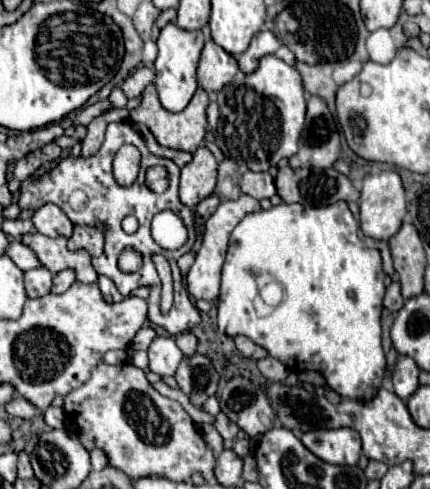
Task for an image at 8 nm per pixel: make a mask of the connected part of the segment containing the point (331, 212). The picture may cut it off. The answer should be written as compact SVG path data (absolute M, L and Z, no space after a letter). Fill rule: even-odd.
M339 200L331 206L321 206L321 208L313 208L313 206L303 206L303 204L279 204L279 206L271 206L269 210L259 210L253 214L247 214L233 230L231 238L229 238L229 250L227 250L227 260L223 266L223 280L221 280L221 294L217 298L217 308L219 308L219 330L231 338L243 334L247 338L251 338L255 344L263 346L273 358L277 358L279 362L283 362L289 370L317 370L325 376L327 384L339 392L343 398L373 398L373 394L377 392L379 386L379 378L385 370L385 354L381 348L381 310L383 310L383 294L385 294L385 284L383 284L383 270L381 270L381 254L379 250L371 250L363 244L363 240L359 238L359 224L353 218L349 206L345 200ZM251 268L259 268L259 270L267 270L285 290L283 294L283 302L267 316L257 316L253 300L255 300L255 278Z

